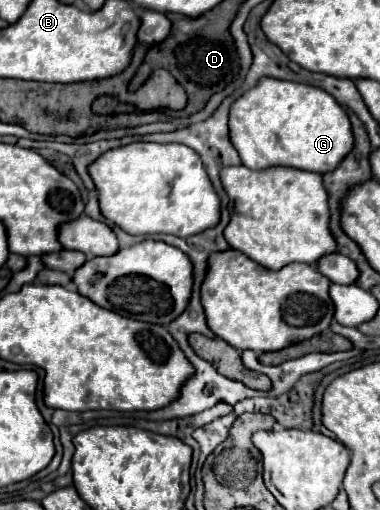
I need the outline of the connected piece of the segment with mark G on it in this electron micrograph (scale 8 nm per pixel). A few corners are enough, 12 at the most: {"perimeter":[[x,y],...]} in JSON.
{"perimeter":[[276,78],[232,104],[252,170],[326,174],[354,148],[328,92]]}

